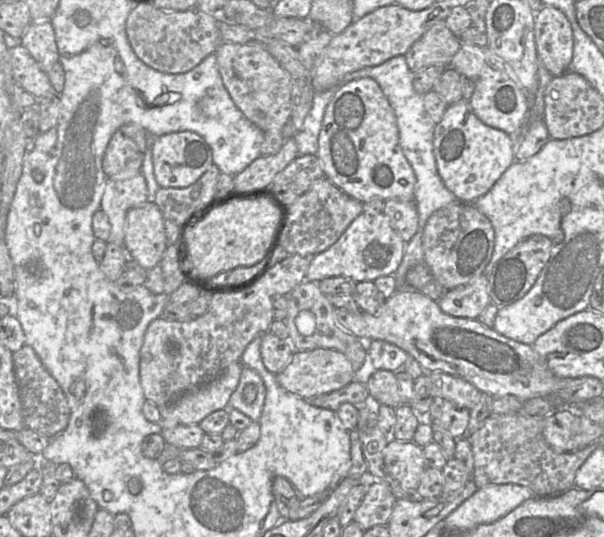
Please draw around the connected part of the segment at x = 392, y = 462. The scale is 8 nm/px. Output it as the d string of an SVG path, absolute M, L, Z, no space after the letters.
M391 439L383 451L385 471L402 488L415 492L427 469L423 447Z

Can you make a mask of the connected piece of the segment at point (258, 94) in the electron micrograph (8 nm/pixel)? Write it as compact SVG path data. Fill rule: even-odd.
M222 42L216 59L223 84L231 99L245 117L264 133L262 156L274 155L284 145L284 126L290 121L291 80L288 72L266 50L259 46Z

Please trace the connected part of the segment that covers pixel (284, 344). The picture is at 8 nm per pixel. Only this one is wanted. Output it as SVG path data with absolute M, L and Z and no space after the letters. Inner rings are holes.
M269 332L261 336L261 358L264 366L273 374L280 373L293 358L293 350L289 339L281 339Z

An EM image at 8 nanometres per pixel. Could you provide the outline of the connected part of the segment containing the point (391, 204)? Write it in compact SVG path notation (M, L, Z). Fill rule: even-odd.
M386 200L382 213L388 217L391 227L405 242L416 234L419 217L413 200Z

